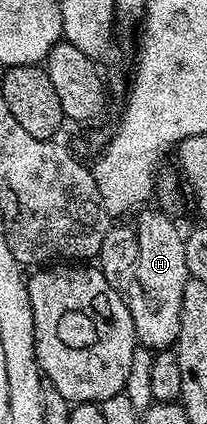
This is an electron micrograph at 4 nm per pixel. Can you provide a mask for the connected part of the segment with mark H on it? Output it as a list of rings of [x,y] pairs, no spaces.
[[[156,207],[147,209],[134,221],[138,239],[136,280],[126,300],[130,315],[134,319],[137,342],[149,351],[159,351],[175,346],[182,319],[182,291],[186,291],[189,276],[186,267],[185,234],[180,233],[179,227],[168,218],[171,216],[167,212]]]

